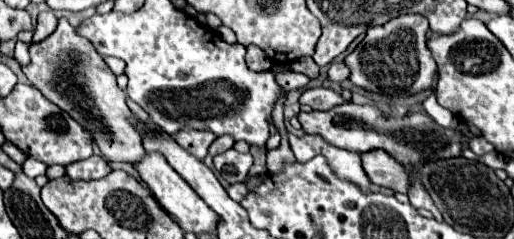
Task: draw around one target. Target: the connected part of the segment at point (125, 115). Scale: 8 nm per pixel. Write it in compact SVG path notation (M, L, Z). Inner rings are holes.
M59 19L57 29L43 41L31 43L29 47L31 63L23 67L29 83L35 85L49 101L67 111L75 121L89 127L93 141L101 149L101 155L107 161L125 161L139 163L145 157L143 147L143 129L147 127L141 119L133 115L127 107L127 95L117 87L115 75L97 53L93 43L75 33L67 19ZM67 75L67 77L61 77ZM61 79L61 89L57 87Z

